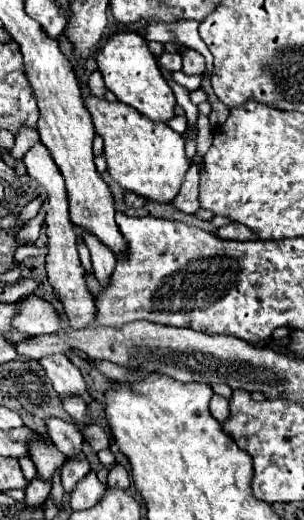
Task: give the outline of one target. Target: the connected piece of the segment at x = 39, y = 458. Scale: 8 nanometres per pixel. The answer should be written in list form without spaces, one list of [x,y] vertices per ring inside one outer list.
[[[38,437],[36,441],[30,441],[30,459],[38,469],[38,477],[52,481],[52,473],[60,469],[62,461],[66,461],[66,455],[60,453],[56,447],[44,443],[42,437]]]

